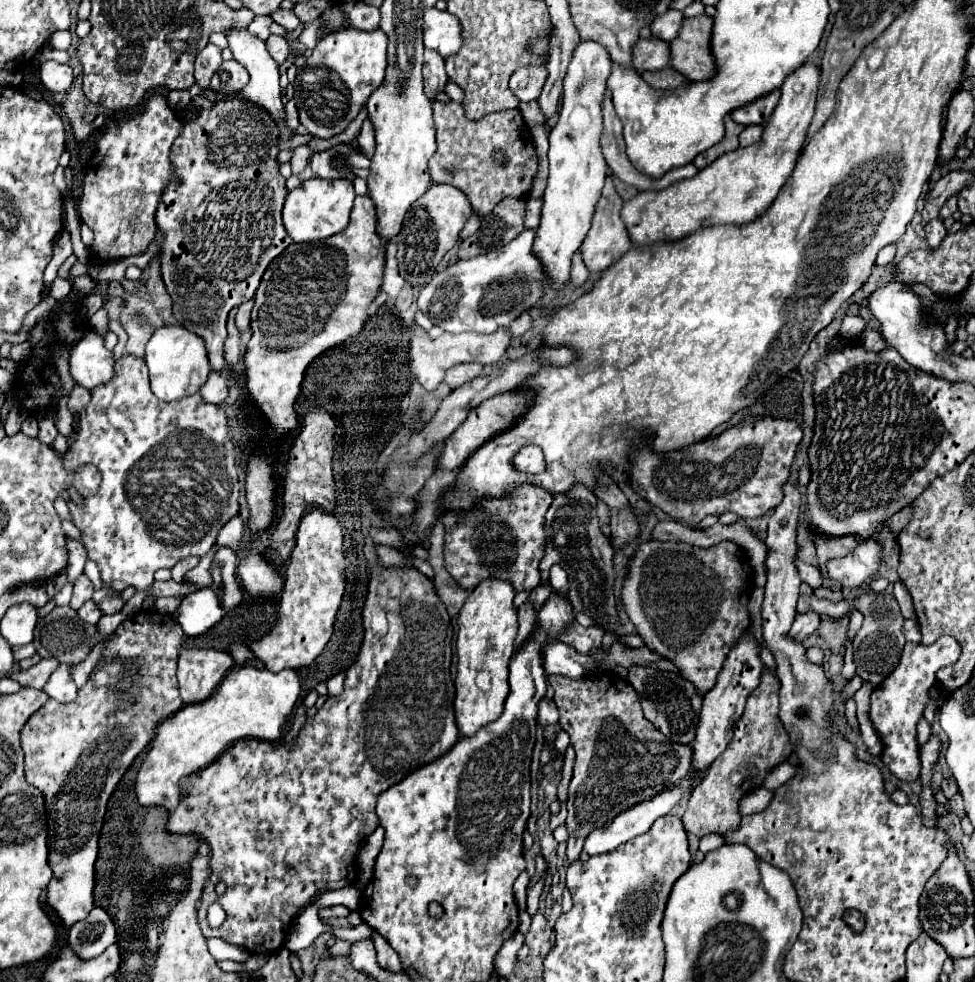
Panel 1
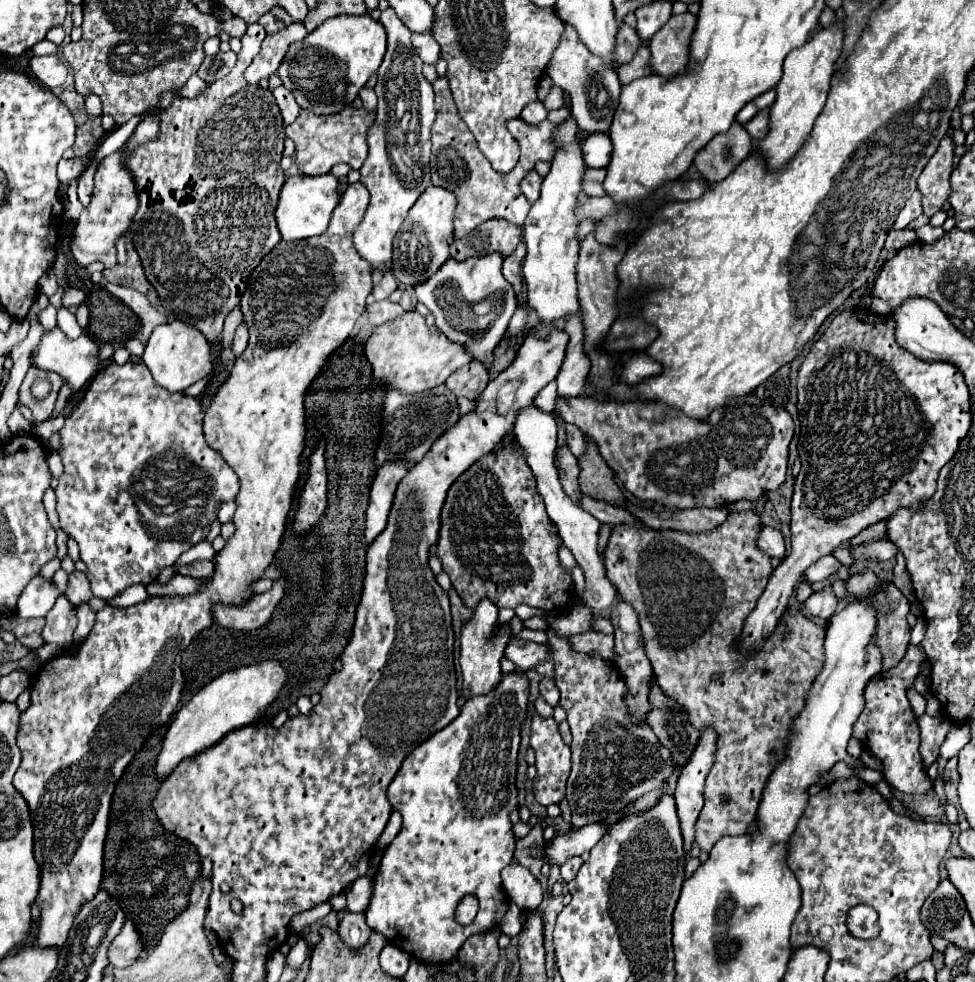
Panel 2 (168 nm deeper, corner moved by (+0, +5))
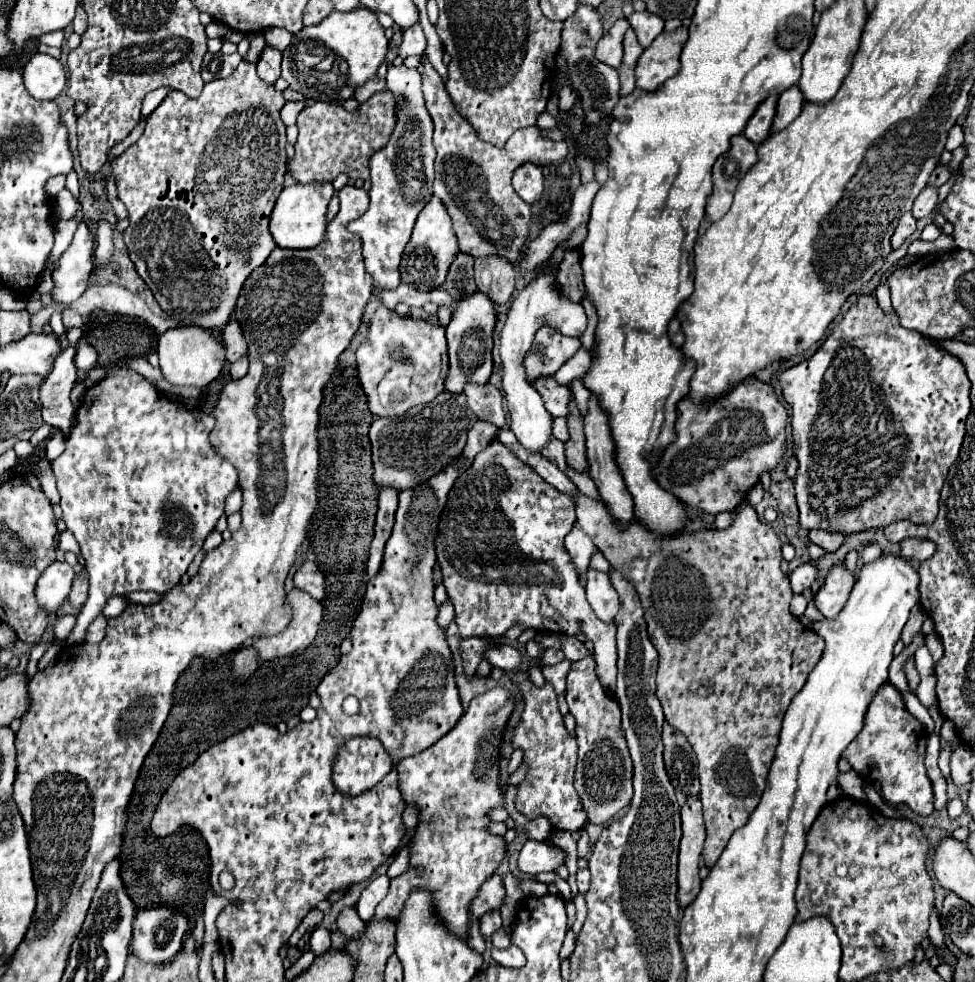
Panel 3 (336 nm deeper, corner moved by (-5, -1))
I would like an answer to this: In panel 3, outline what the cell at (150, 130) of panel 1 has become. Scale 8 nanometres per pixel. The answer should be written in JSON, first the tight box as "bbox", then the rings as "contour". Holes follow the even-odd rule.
{"bbox":[53,222,95,306],"contour":[[[81,222],[71,246],[59,258],[53,270],[53,302],[59,306],[73,304],[87,288],[89,276],[93,272],[93,250],[95,238],[87,224]]]}

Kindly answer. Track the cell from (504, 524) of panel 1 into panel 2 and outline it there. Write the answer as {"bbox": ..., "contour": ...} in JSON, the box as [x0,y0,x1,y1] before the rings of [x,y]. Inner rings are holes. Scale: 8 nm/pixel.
{"bbox":[436,434,574,610],"contour":[[[510,434],[504,438],[502,448],[482,456],[450,486],[442,508],[442,528],[436,554],[440,556],[442,568],[448,572],[452,586],[470,610],[476,608],[484,596],[494,600],[500,608],[516,608],[524,602],[532,608],[548,610],[550,604],[561,604],[566,609],[574,600],[572,576],[558,566],[556,552],[560,542],[554,536],[552,522],[544,510],[544,500],[536,490],[536,476],[532,468],[528,468],[526,460],[516,456],[512,448],[514,436]]]}

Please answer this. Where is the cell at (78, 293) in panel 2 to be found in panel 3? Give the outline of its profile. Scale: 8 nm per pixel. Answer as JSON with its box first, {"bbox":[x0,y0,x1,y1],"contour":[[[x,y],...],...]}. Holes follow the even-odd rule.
{"bbox":[61,308,81,328],"contour":[[[63,308],[61,316],[63,316],[65,328],[79,328],[81,326],[81,316],[77,312],[73,312],[71,308]]]}

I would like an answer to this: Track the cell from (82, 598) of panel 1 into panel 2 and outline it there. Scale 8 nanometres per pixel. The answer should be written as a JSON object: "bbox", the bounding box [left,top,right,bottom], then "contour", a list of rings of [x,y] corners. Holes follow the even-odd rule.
{"bbox":[66,570,92,606],"contour":[[[74,570],[72,576],[68,576],[68,588],[66,588],[66,598],[78,606],[82,602],[88,602],[92,598],[92,590],[90,590],[90,584],[88,584],[88,578]]]}

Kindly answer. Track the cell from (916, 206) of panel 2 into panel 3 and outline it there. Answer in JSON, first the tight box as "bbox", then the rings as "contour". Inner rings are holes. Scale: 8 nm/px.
{"bbox":[891,212,917,250],"contour":[[[905,212],[901,218],[899,218],[899,224],[895,228],[895,234],[891,236],[891,248],[897,250],[913,232],[915,232],[915,224],[917,220],[911,216],[911,212]]]}

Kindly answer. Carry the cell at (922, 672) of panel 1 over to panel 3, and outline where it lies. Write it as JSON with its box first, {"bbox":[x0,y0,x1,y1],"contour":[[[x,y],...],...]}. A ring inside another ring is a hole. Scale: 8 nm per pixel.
{"bbox":[841,684,933,816],"contour":[[[893,684],[881,686],[873,696],[865,722],[857,738],[845,748],[841,758],[845,758],[855,772],[867,782],[879,782],[883,786],[883,796],[891,804],[907,804],[915,814],[927,816],[933,812],[933,788],[925,770],[925,746],[927,730],[923,724],[911,716],[903,704],[899,690]]]}

